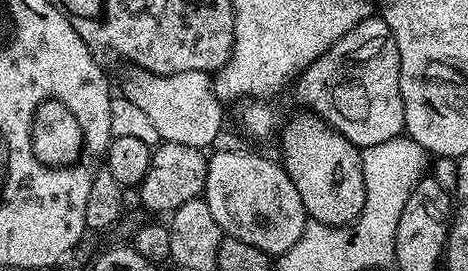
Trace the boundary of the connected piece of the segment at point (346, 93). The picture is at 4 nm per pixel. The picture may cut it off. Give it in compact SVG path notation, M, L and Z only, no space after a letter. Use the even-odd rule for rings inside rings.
M381 17L366 19L349 29L337 45L302 68L294 83L296 97L307 103L308 108L330 127L342 133L354 147L381 145L381 141L398 139L404 134L397 41Z

